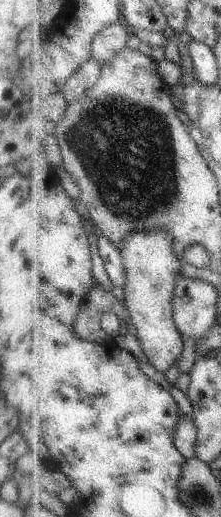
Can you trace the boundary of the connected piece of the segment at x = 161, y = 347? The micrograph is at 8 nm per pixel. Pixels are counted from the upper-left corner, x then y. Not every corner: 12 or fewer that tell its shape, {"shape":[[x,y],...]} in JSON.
{"shape":[[169,229],[121,249],[125,301],[150,363],[183,357],[175,293],[183,261]]}

